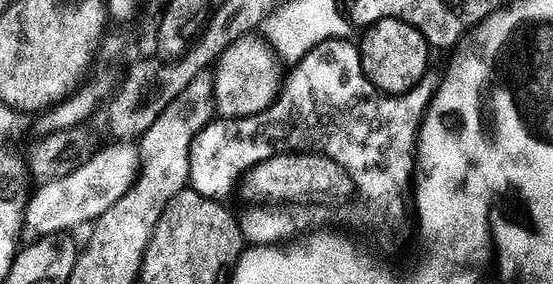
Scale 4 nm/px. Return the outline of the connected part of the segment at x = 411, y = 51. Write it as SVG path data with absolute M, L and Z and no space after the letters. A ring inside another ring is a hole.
M387 18L365 29L365 38L359 41L361 67L366 79L378 93L396 95L409 93L421 81L426 80L431 47L425 36L415 27L404 25L395 18Z

